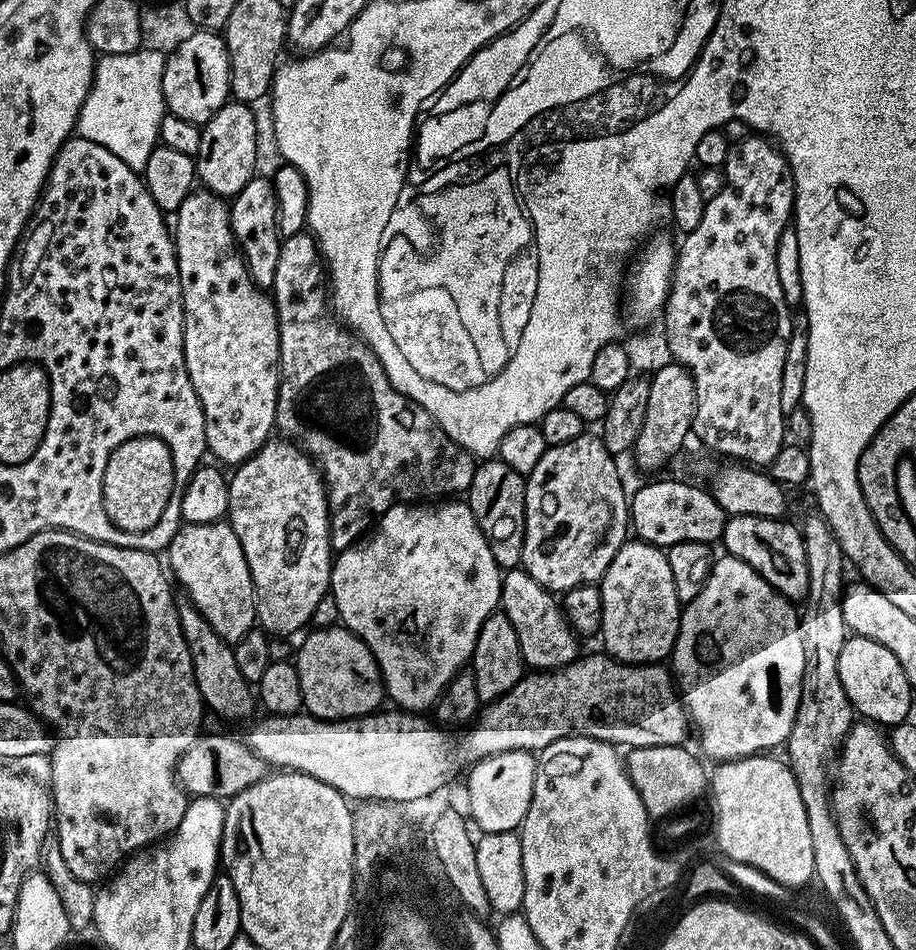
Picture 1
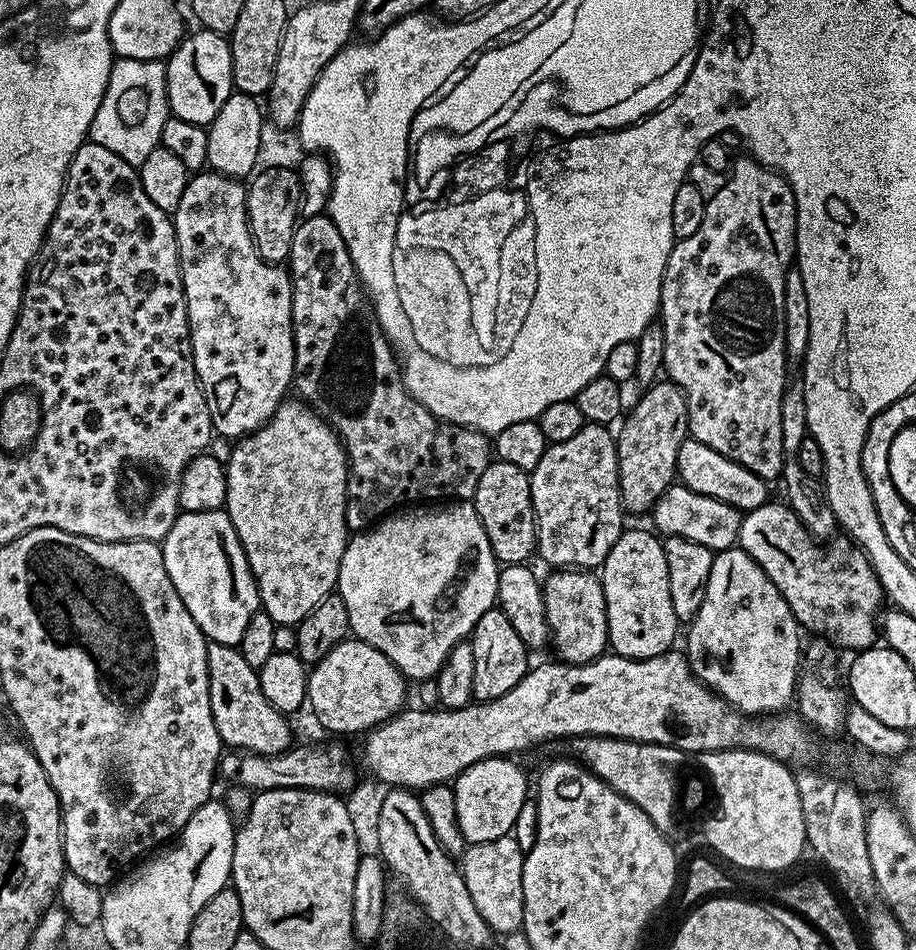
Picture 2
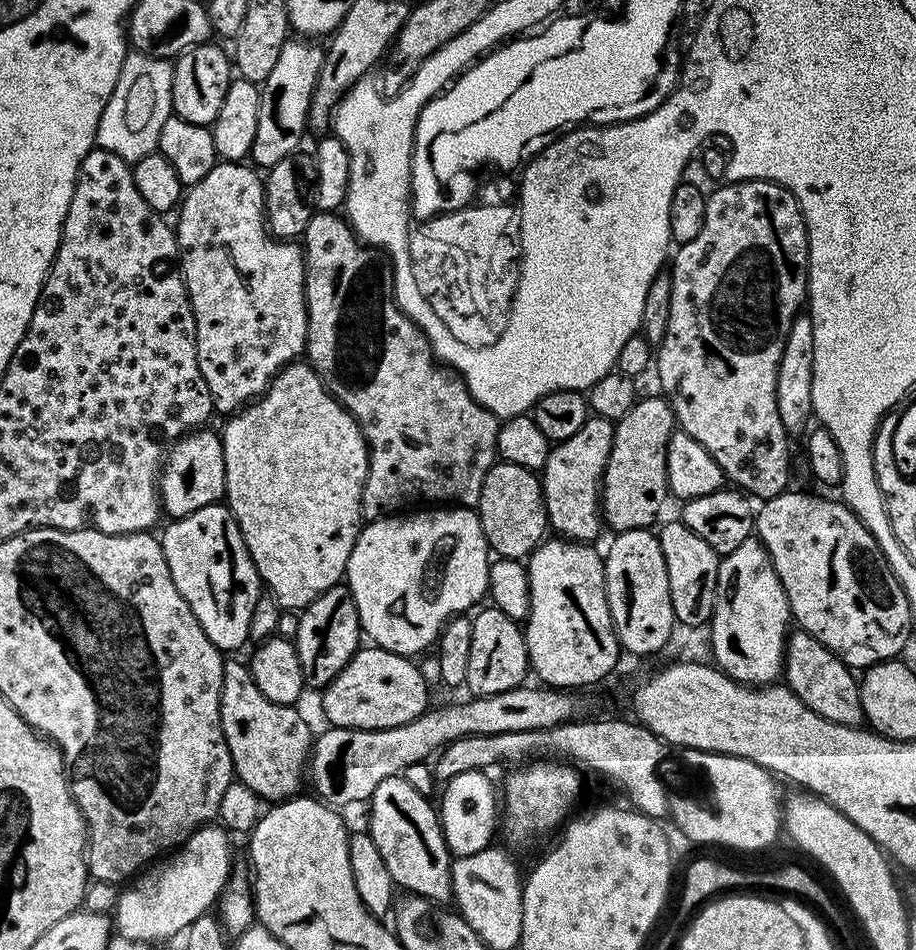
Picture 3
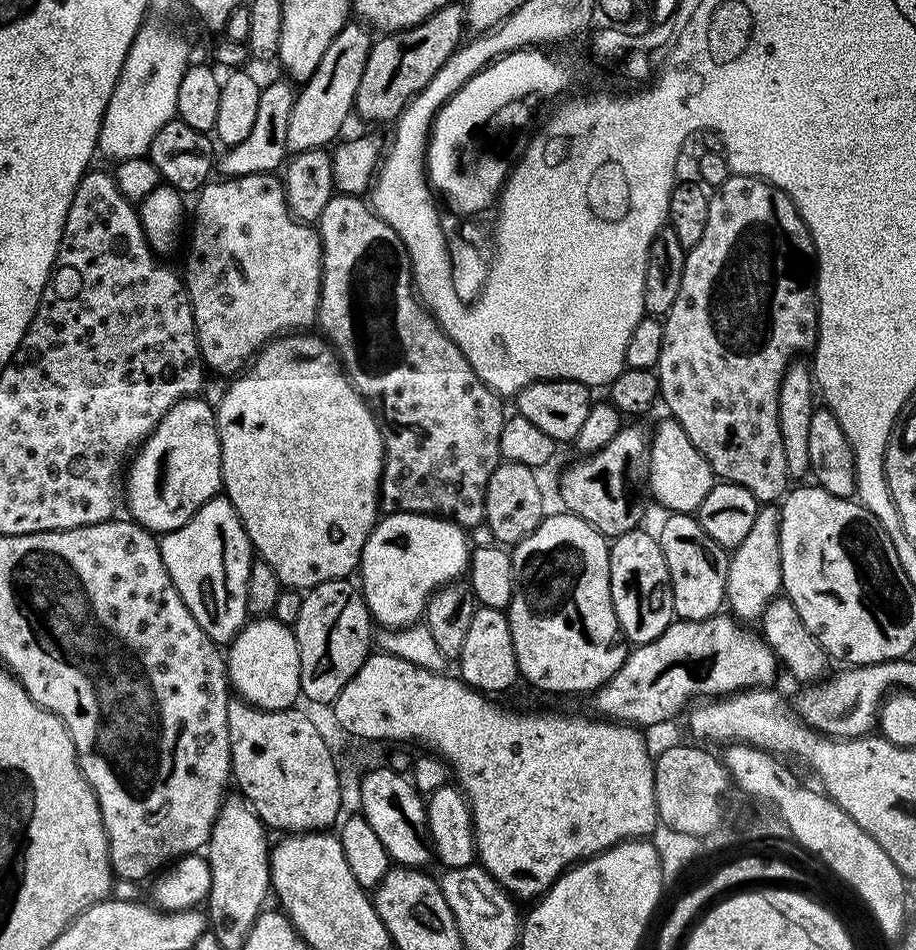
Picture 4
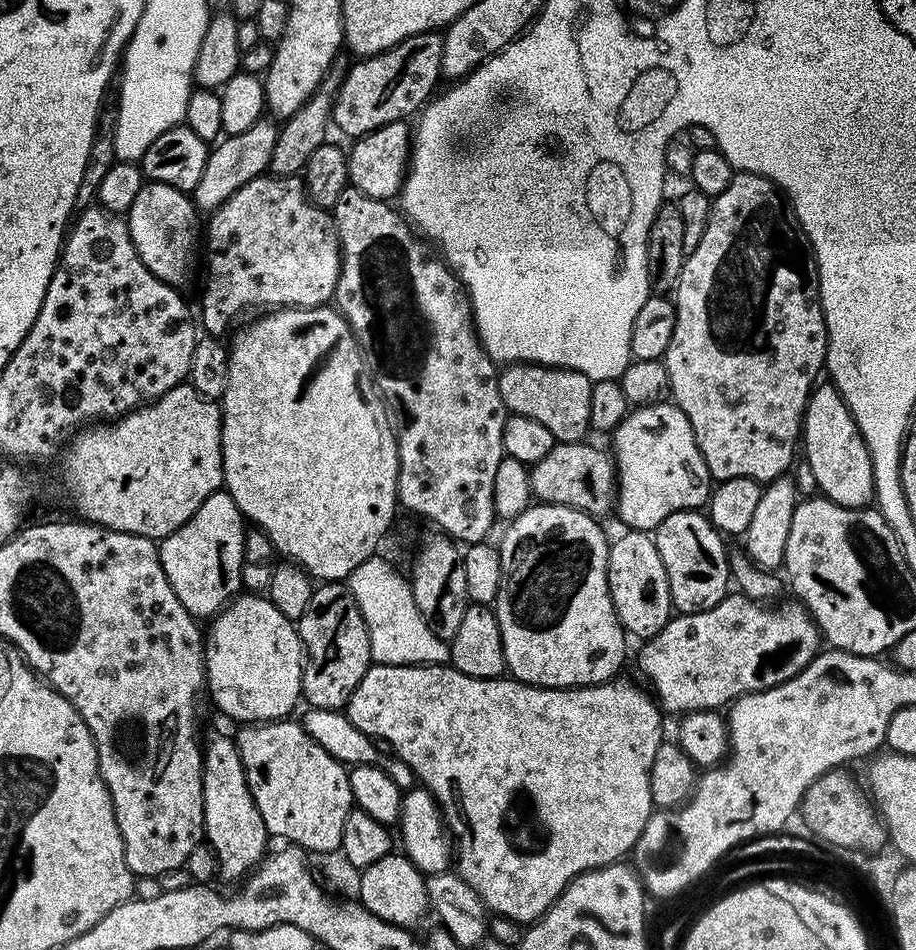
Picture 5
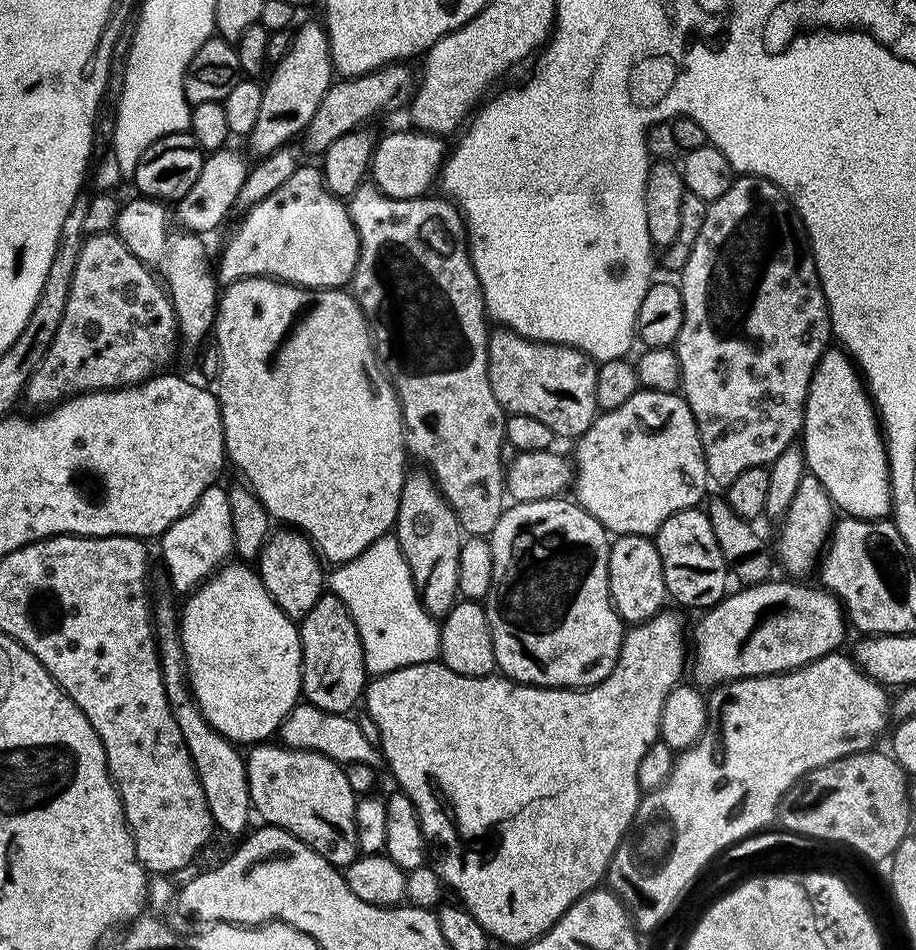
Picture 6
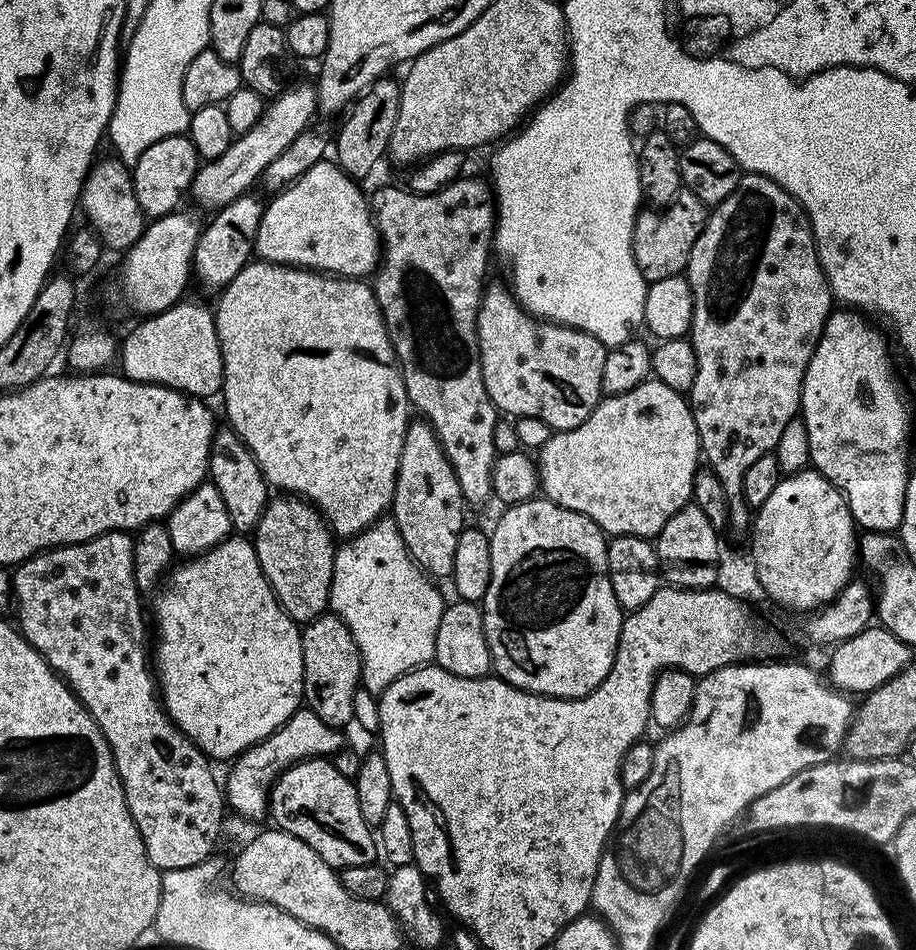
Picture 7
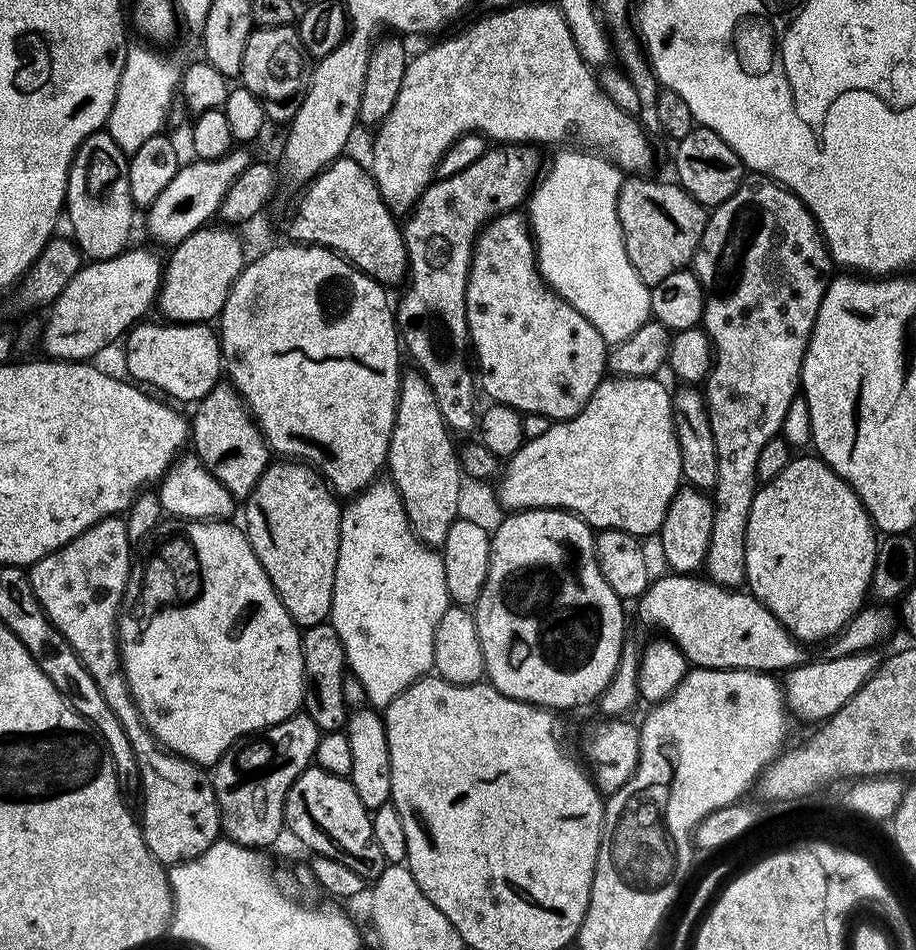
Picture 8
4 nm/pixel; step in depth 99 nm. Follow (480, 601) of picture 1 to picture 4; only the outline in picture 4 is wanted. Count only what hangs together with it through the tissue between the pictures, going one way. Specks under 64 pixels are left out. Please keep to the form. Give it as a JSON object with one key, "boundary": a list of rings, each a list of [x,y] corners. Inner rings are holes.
{"boundary":[[[390,512],[377,519],[360,555],[358,569],[358,584],[373,621],[384,630],[413,627],[423,617],[432,595],[467,573],[468,536],[453,520],[425,516],[423,512]]]}

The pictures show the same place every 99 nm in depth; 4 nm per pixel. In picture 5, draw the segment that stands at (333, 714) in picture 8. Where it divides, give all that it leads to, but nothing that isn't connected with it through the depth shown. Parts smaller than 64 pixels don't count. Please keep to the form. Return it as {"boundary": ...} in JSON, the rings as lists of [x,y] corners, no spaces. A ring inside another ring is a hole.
{"boundary":[[[324,582],[313,587],[310,606],[306,606],[306,614],[298,621],[298,631],[304,649],[303,699],[309,700],[307,703],[313,708],[335,712],[347,709],[358,682],[374,663],[368,627],[347,583]]]}

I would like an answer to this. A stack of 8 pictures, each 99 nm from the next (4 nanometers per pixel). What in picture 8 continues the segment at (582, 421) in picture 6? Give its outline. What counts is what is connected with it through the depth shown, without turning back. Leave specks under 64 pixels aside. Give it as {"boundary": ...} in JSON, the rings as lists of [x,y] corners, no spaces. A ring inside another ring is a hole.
{"boundary":[[[519,211],[505,212],[503,216],[496,217],[495,220],[484,225],[479,238],[476,239],[476,253],[472,256],[472,266],[466,286],[466,318],[468,319],[470,344],[474,349],[474,364],[478,369],[478,384],[483,395],[485,392],[489,396],[487,398],[489,401],[517,408],[522,414],[533,412],[549,416],[553,422],[568,420],[571,416],[577,416],[584,409],[586,402],[590,402],[590,394],[594,394],[594,390],[598,390],[598,386],[606,379],[609,345],[604,343],[602,334],[598,334],[596,327],[585,316],[578,314],[578,310],[574,310],[574,306],[570,306],[570,302],[566,302],[544,283],[540,276],[540,267],[536,264],[536,242],[532,238],[531,227]]]}

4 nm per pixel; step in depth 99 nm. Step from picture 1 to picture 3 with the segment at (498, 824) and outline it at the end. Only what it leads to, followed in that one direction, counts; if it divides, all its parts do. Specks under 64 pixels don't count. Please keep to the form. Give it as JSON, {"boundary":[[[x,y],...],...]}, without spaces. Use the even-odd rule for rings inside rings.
{"boundary":[[[487,771],[458,774],[458,778],[450,778],[439,793],[438,815],[440,829],[444,831],[444,841],[453,857],[478,854],[493,843],[492,835],[498,832],[498,817],[502,812],[502,804],[498,799],[498,788],[492,785]]]}

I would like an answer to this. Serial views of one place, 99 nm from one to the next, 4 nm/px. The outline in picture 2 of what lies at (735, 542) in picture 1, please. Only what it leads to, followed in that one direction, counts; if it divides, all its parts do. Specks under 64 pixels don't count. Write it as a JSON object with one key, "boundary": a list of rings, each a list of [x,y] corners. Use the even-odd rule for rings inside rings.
{"boundary":[[[784,502],[763,504],[752,512],[743,513],[743,518],[738,541],[739,548],[746,554],[750,554],[750,558],[754,558],[754,562],[758,562],[758,566],[768,575],[770,582],[774,582],[782,598],[786,598],[801,629],[808,631],[809,628],[812,634],[819,634],[840,648],[842,646],[852,648],[851,650],[863,650],[877,643],[878,617],[882,612],[880,603],[885,603],[886,597],[878,574],[868,561],[863,548],[848,538],[833,539],[828,544],[829,548],[819,548],[821,545],[813,539],[806,526],[796,517],[794,510]]]}

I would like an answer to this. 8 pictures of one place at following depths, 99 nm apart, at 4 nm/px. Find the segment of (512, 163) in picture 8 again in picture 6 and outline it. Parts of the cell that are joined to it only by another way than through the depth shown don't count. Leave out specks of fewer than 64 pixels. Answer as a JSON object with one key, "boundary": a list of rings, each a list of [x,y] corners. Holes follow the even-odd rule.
{"boundary":[[[365,182],[354,190],[352,196],[347,197],[348,213],[356,227],[360,253],[354,266],[354,274],[350,281],[352,297],[358,302],[358,306],[364,315],[364,321],[368,324],[368,333],[372,336],[372,348],[376,351],[377,361],[396,396],[400,399],[400,413],[404,419],[404,442],[409,457],[417,456],[423,467],[431,472],[440,493],[446,498],[446,502],[454,510],[461,529],[468,536],[491,537],[498,518],[506,507],[506,489],[504,486],[504,473],[506,462],[500,456],[504,439],[504,421],[506,413],[504,408],[494,398],[494,390],[490,390],[490,374],[488,373],[488,337],[490,335],[489,317],[486,315],[482,286],[478,282],[478,274],[472,265],[472,259],[468,253],[468,230],[464,227],[464,217],[453,201],[441,198],[439,195],[425,194],[418,198],[403,200],[402,198],[390,198],[376,189],[375,184]]]}

